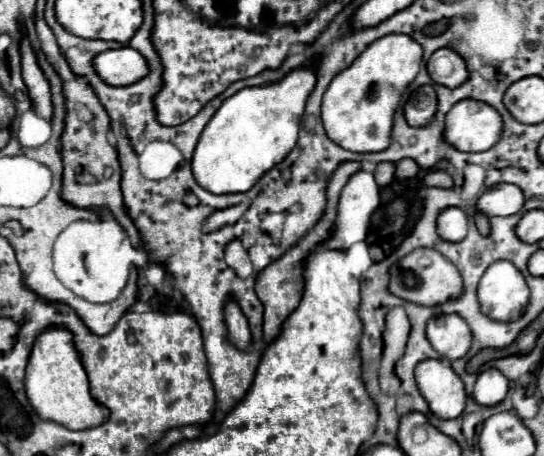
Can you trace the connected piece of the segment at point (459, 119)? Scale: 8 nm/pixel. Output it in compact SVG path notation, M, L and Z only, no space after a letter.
M463 99L445 117L443 139L459 151L485 151L501 135L501 115L487 103Z

